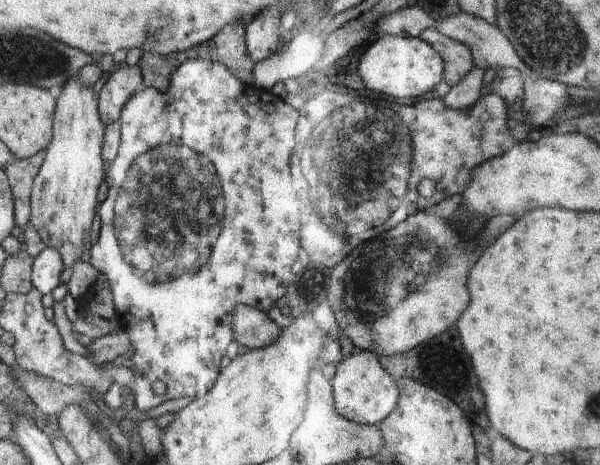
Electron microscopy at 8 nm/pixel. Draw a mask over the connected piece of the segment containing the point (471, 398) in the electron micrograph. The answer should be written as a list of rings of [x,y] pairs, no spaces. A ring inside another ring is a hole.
[[[452,326],[444,334],[426,340],[426,342],[420,343],[415,349],[406,353],[378,355],[378,362],[392,376],[394,381],[402,377],[411,378],[426,384],[426,386],[436,388],[438,394],[452,394],[452,398],[458,398],[458,408],[468,416],[468,420],[472,424],[482,426],[482,430],[492,434],[492,428],[490,428],[488,418],[484,414],[484,396],[480,394],[478,380],[476,380],[472,364],[466,356],[468,354],[462,348],[456,326]]]

